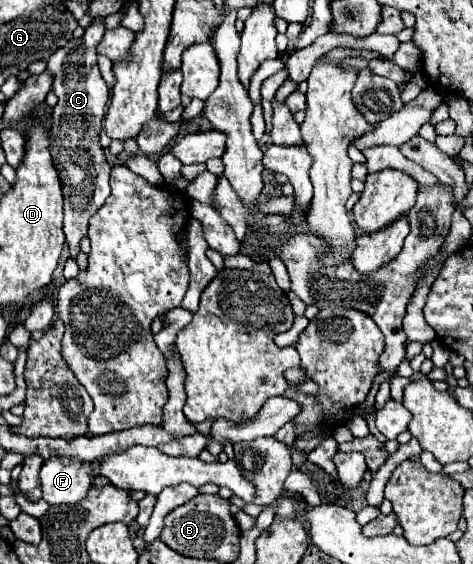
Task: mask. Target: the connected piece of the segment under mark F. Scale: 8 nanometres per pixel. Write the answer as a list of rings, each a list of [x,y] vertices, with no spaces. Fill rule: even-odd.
[[[46,459],[40,469],[40,479],[42,499],[50,505],[62,505],[82,501],[96,475],[82,471],[82,461],[78,459]]]

